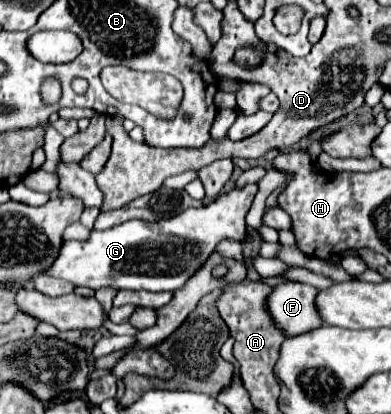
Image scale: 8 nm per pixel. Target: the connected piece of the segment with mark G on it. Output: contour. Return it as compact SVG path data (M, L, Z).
M249 184L245 188L233 188L229 194L219 196L215 202L209 202L203 208L189 208L173 218L167 218L163 222L125 222L121 226L103 230L103 232L91 232L89 240L63 240L59 256L55 262L43 270L45 276L63 278L75 286L87 286L91 290L99 288L113 288L113 290L147 290L147 292L175 292L179 290L187 278L209 258L209 254L215 250L217 242L221 238L235 238L241 240L245 234L245 216L251 208L251 202L257 194L257 184Z

